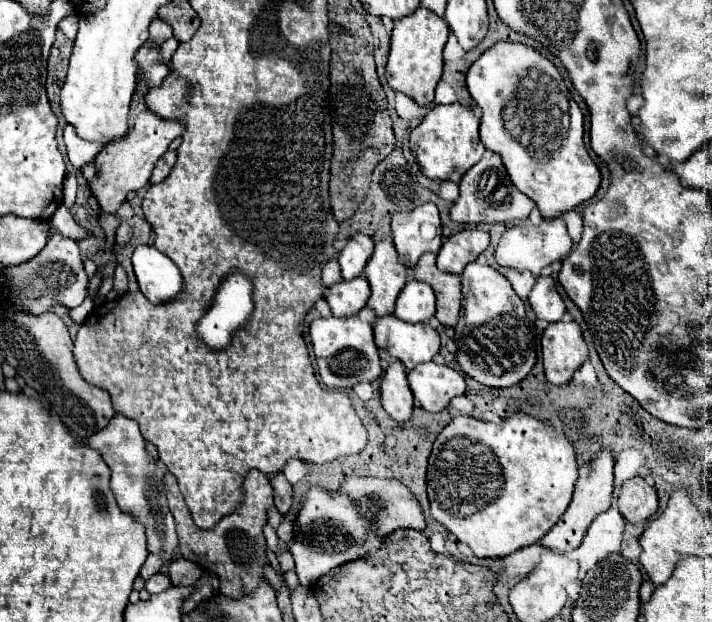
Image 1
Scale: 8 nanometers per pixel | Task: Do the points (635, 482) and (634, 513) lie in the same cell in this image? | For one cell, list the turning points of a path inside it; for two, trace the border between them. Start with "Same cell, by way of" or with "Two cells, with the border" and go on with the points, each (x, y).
Same cell, by way of (633, 513)

